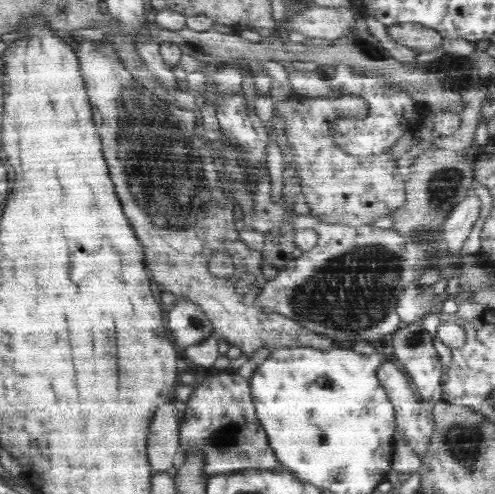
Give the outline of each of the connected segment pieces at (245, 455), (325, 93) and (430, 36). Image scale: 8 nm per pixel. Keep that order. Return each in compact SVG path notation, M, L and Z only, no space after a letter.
M218 374L210 376L204 382L194 386L193 393L186 402L186 412L179 424L180 448L187 453L190 449L204 451L204 471L206 476L236 472L240 469L268 469L280 467L276 464L276 455L269 447L269 440L255 411L248 379L240 374Z
M281 61L289 75L292 92L302 94L309 98L323 97L330 99L334 95L329 81L323 80L318 72L298 72L291 62Z
M410 21L390 25L388 33L395 42L414 50L418 54L429 53L440 48L444 39L436 29L418 23L410 23Z

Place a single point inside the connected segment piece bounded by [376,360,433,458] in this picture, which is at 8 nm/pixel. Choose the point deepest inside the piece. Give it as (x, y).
(414, 420)

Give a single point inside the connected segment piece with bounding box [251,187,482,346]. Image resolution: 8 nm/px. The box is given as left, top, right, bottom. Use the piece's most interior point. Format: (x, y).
(354, 273)

